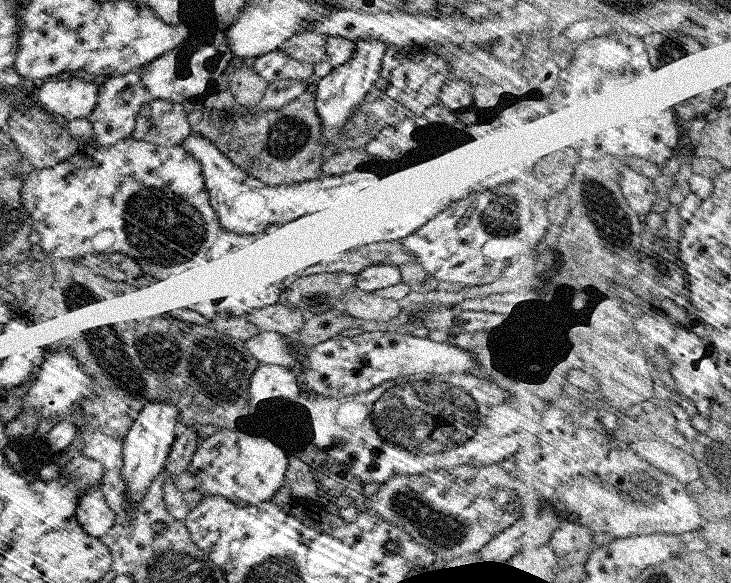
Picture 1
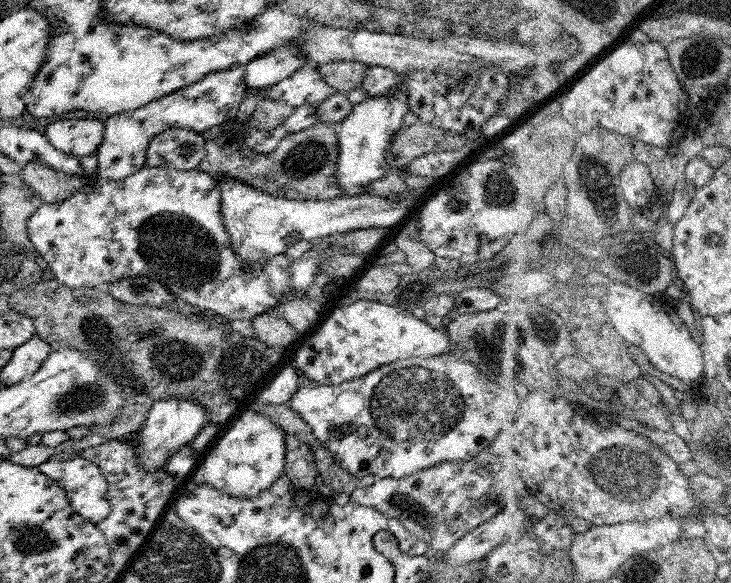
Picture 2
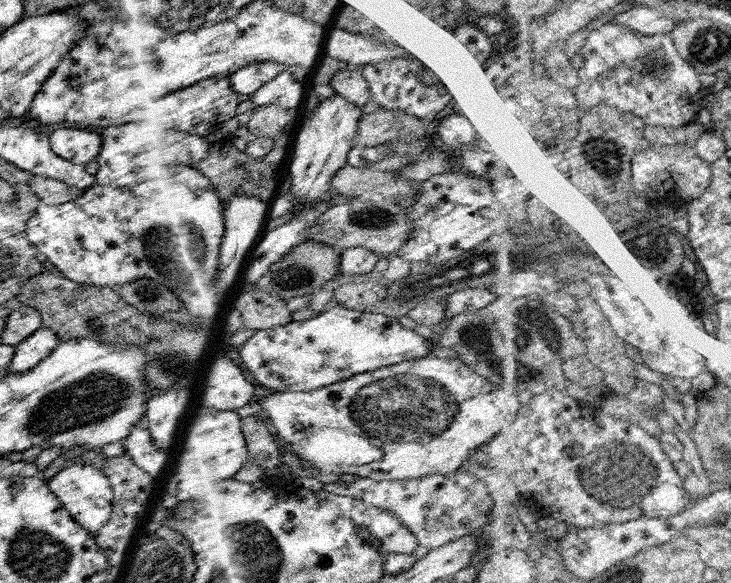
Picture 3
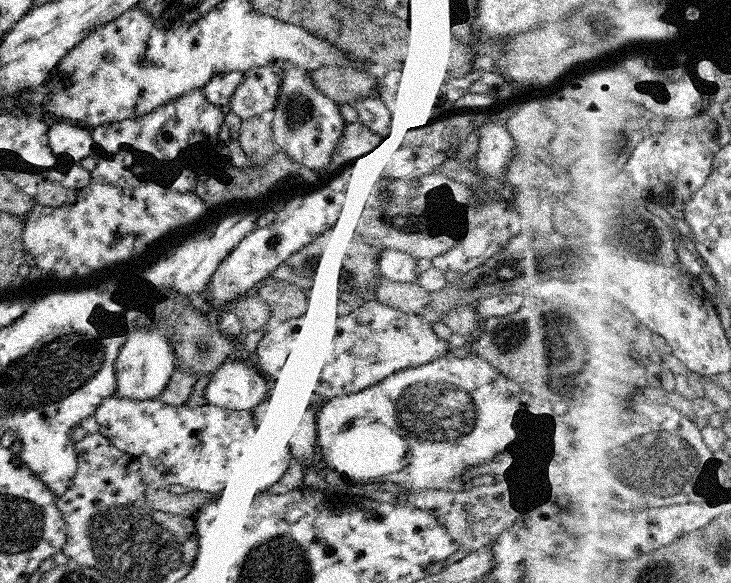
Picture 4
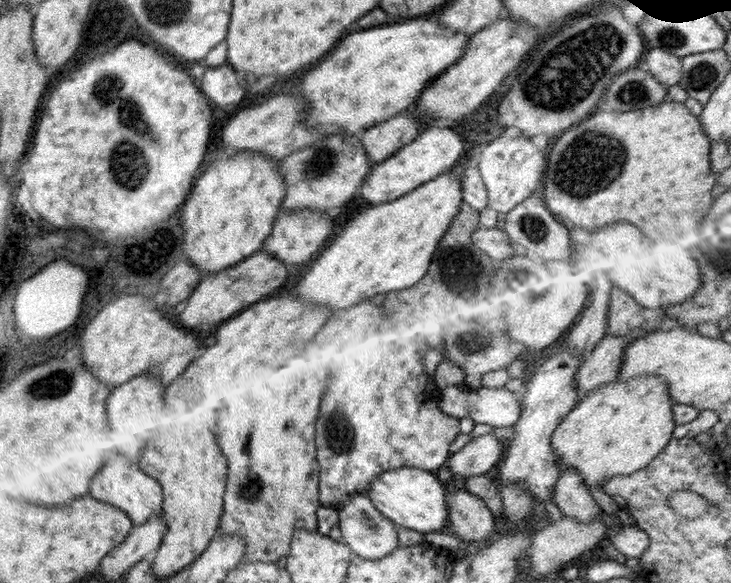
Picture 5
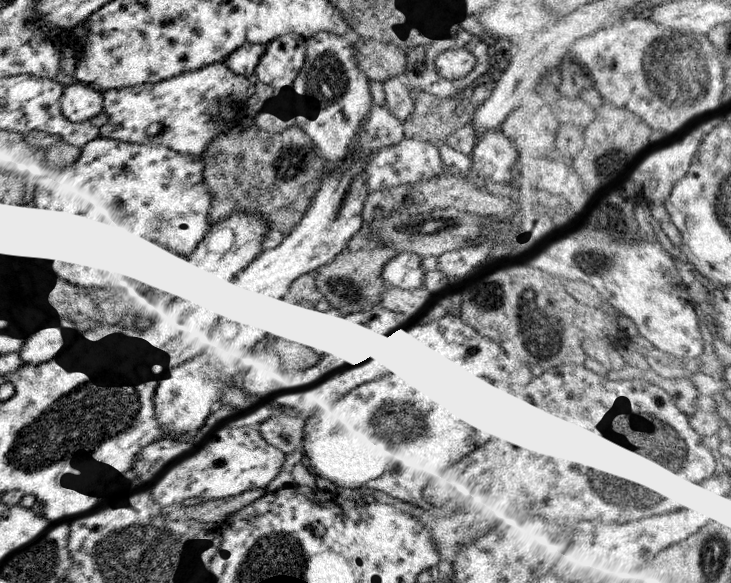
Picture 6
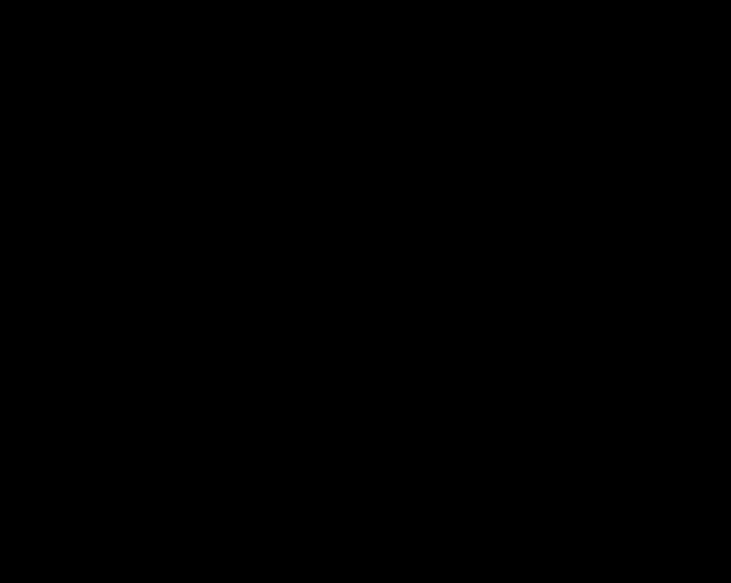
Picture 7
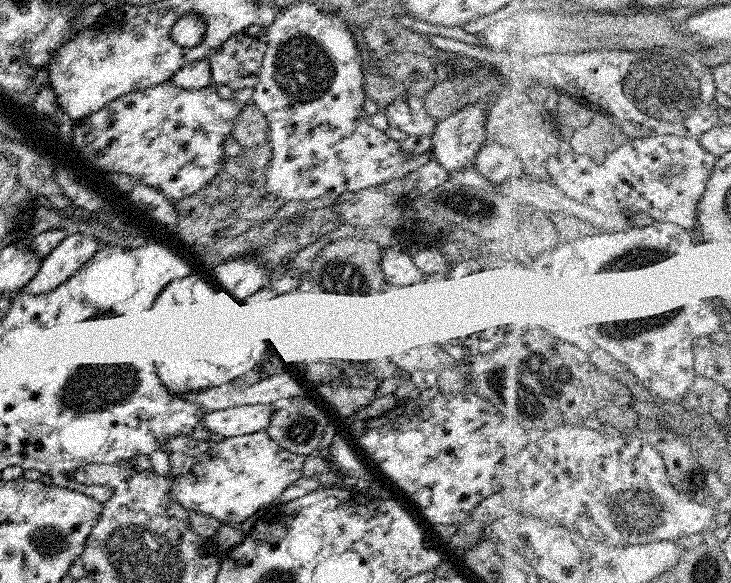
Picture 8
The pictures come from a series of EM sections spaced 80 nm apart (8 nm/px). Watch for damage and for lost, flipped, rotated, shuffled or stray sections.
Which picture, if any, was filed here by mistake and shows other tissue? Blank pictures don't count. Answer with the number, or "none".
5

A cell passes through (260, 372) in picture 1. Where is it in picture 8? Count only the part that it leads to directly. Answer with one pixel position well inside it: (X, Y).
(240, 420)

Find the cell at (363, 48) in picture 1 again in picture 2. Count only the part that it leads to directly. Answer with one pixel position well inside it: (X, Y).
(363, 136)

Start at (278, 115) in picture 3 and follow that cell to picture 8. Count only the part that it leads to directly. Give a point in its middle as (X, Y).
(250, 128)

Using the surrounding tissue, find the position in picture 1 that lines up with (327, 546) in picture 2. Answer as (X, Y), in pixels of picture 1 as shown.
(329, 552)

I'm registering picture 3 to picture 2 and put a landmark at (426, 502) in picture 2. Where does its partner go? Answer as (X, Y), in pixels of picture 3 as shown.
(412, 504)

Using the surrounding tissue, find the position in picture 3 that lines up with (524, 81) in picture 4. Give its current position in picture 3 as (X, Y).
(500, 22)

